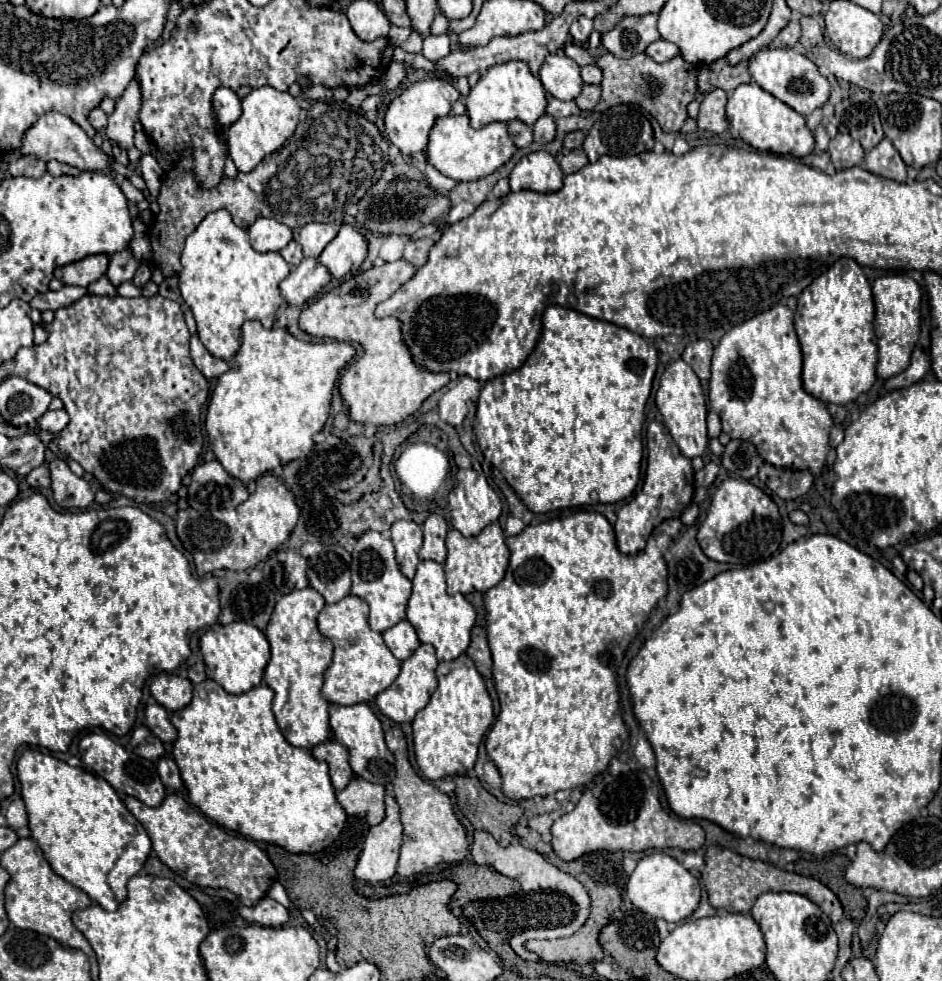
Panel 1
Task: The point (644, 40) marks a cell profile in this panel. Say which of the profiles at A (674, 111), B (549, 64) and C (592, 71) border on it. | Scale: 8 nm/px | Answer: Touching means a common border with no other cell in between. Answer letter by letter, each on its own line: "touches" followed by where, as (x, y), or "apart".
A: touches (623, 57)
B: apart
C: apart

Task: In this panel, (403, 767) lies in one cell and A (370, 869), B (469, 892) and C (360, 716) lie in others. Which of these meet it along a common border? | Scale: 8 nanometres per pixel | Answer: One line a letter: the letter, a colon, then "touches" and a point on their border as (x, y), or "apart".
A: touches (402, 830)
B: touches (459, 862)
C: touches (393, 757)

